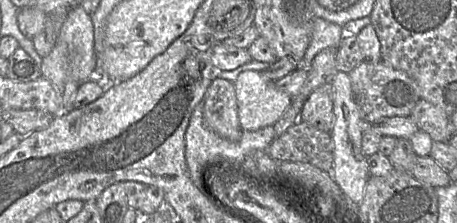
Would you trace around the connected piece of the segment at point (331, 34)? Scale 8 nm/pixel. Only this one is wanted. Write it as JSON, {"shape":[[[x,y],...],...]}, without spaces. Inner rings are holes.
{"shape":[[[315,18],[313,21],[311,39],[300,61],[299,68],[307,68],[313,58],[322,50],[337,47],[344,35],[345,31],[342,26],[321,18]]]}

